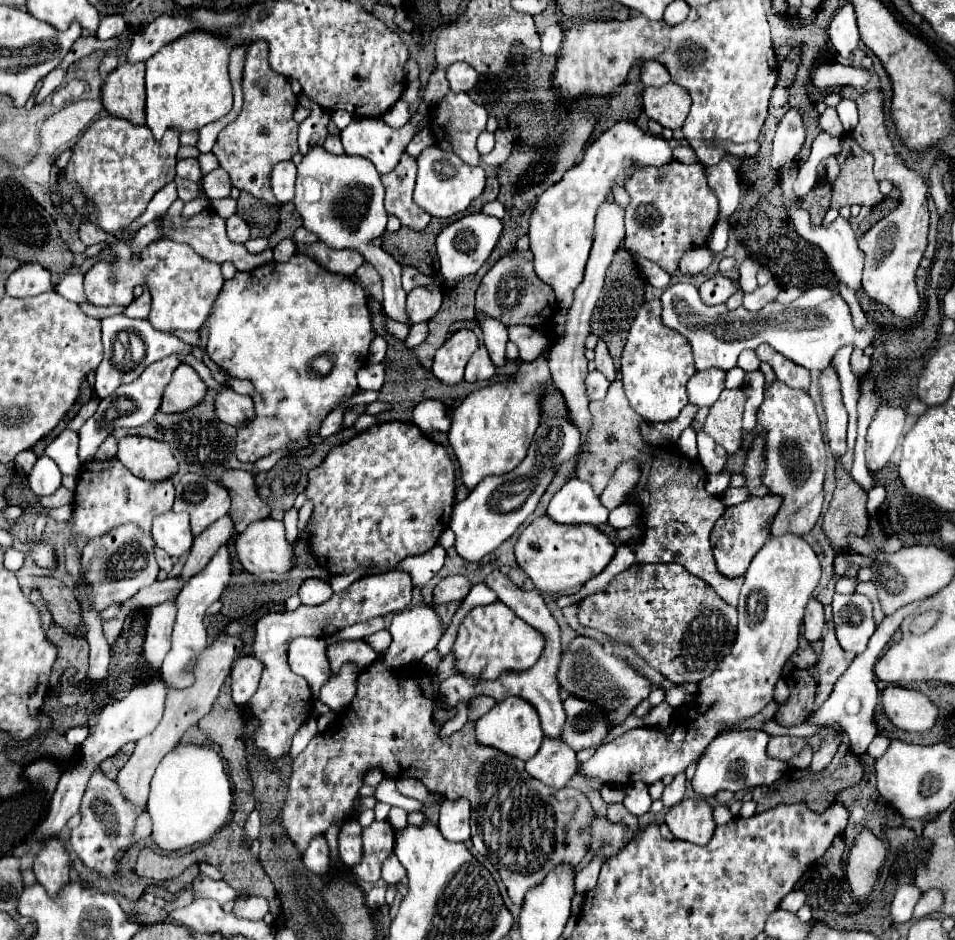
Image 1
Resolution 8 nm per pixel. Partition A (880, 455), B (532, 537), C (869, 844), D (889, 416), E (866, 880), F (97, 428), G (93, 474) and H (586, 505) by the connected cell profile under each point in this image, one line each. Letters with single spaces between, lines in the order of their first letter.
A D
B
C E
F
G
H

